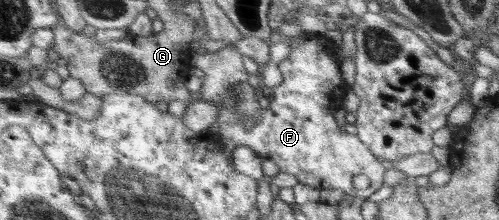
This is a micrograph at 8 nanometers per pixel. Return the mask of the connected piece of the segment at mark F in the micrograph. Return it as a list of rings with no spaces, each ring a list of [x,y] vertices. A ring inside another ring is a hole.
[[[302,31],[298,37],[288,38],[283,41],[285,46],[293,47],[287,53],[288,59],[284,59],[277,67],[283,77],[282,83],[272,89],[274,100],[270,101],[269,107],[263,109],[263,113],[250,124],[232,125],[231,123],[220,123],[219,137],[233,141],[238,146],[246,146],[253,149],[262,159],[271,159],[280,172],[286,172],[296,177],[299,183],[322,183],[312,185],[312,187],[322,187],[328,189],[341,189],[344,193],[353,197],[361,197],[365,200],[375,191],[382,187],[383,175],[391,169],[391,164],[378,159],[370,148],[360,142],[357,136],[340,137],[342,129],[334,121],[334,111],[340,107],[340,97],[344,91],[344,81],[340,77],[338,69],[338,59],[332,53],[332,42],[325,35],[320,35],[308,31]],[[356,175],[366,175],[370,179],[369,187],[357,189],[352,184],[352,179]]]

